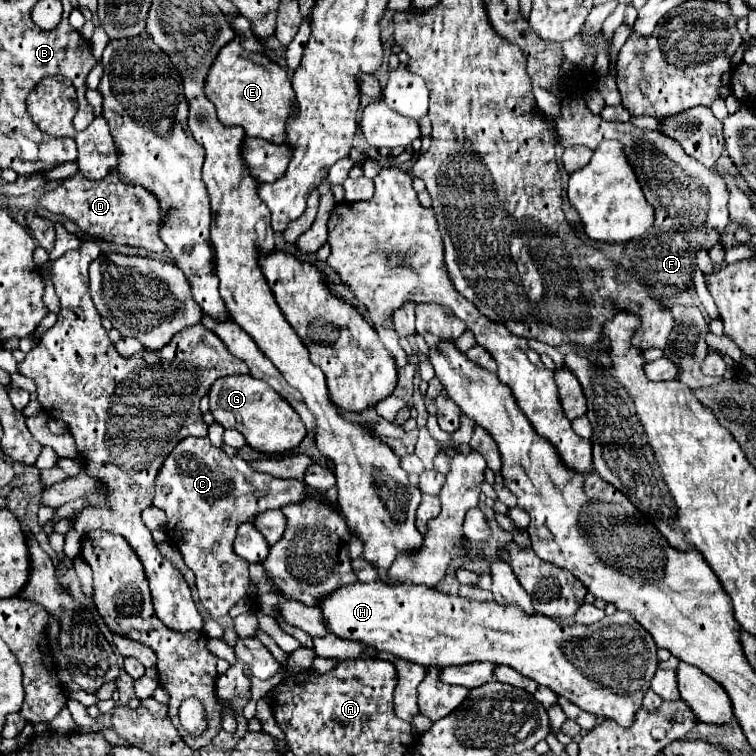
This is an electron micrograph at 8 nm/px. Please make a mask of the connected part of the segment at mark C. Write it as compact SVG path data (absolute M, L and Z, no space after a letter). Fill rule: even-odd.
M184 438L164 460L156 476L154 506L168 518L168 538L196 574L200 602L212 618L226 616L228 610L248 594L248 564L234 554L232 542L242 522L250 522L262 510L282 508L302 500L304 482L286 482L270 474L254 472L240 456L228 456L214 448L208 438Z

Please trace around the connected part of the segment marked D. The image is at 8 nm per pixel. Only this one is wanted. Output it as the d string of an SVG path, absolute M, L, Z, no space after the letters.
M76 172L74 176L62 180L56 188L46 190L38 198L40 208L60 214L72 220L80 232L88 234L94 240L112 242L118 246L144 248L148 252L164 254L166 244L160 240L160 202L158 198L144 190L142 186L122 184L116 172L106 174L102 180L88 180L84 174Z

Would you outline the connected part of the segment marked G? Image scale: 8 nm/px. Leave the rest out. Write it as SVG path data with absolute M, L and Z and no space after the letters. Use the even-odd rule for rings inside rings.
M224 376L218 378L210 390L210 414L214 422L222 428L234 428L244 434L246 442L264 454L282 454L286 450L294 450L306 436L306 428L298 418L296 410L266 382L256 380L252 376Z

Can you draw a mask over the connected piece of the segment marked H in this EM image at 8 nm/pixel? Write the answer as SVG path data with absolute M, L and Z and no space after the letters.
M380 580L372 584L354 582L350 586L342 586L326 594L326 598L320 598L316 606L324 616L324 626L328 628L328 632L332 632L338 638L360 642L366 648L390 652L396 658L410 660L424 668L430 666L446 668L468 662L506 664L516 672L520 672L522 676L528 676L534 682L548 686L558 696L568 698L582 710L614 720L620 726L632 726L634 716L642 706L642 698L650 688L650 680L658 666L654 640L626 612L616 612L614 616L606 616L590 626L562 624L538 612L526 614L522 608L514 604L466 600L460 596L446 594L438 588L416 586L416 584L386 586Z

